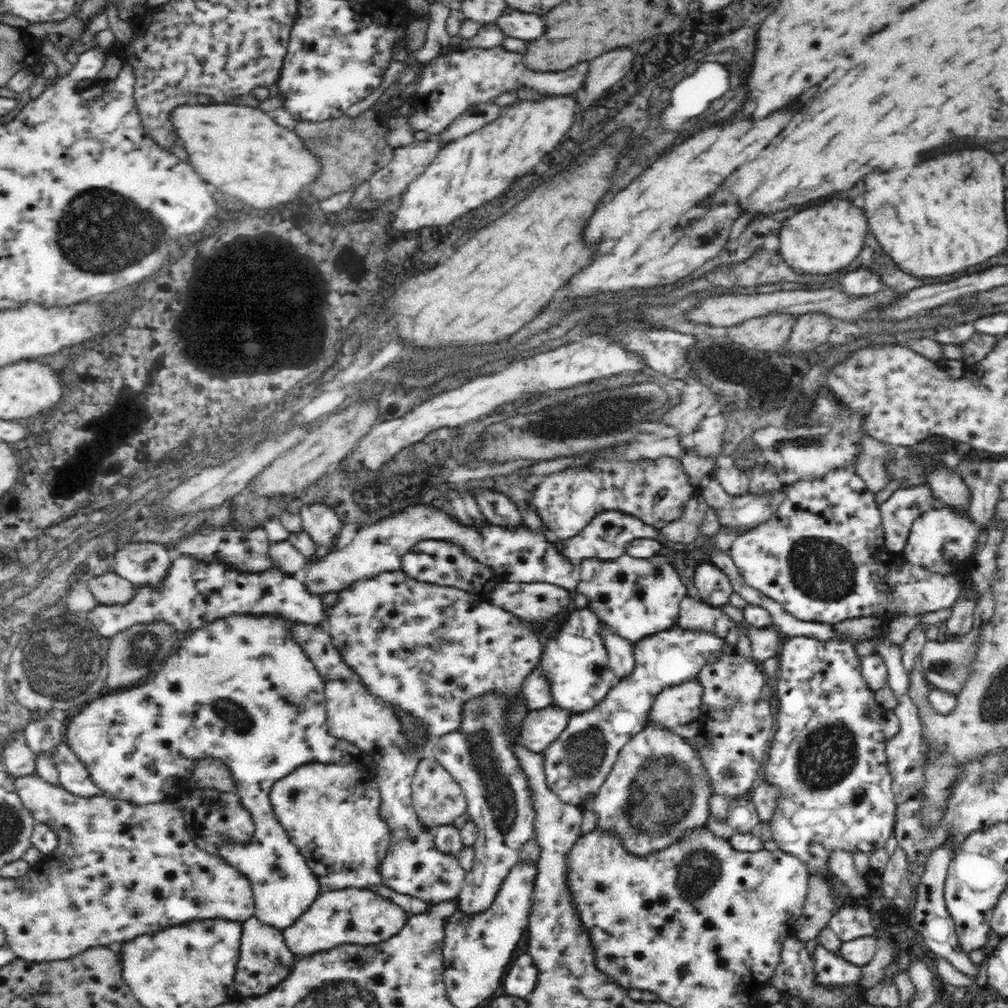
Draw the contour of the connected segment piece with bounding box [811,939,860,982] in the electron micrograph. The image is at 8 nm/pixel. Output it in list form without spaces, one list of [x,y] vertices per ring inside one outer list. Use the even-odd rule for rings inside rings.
[[[819,940],[811,941],[815,969],[821,982],[859,982],[858,967],[842,957],[835,957]]]

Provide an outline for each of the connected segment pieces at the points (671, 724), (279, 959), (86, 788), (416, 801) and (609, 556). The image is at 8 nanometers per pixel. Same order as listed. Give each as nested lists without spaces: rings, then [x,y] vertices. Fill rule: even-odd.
[[[699,676],[674,686],[666,686],[655,697],[649,718],[678,734],[693,738],[701,733],[704,685]]]
[[[256,915],[240,922],[240,944],[238,946],[234,970],[234,990],[241,996],[256,996],[268,992],[292,966],[293,952],[288,948],[283,931],[275,926],[262,922]]]
[[[62,743],[55,752],[53,763],[59,770],[62,786],[76,796],[90,798],[108,794],[92,778],[86,763],[71,749],[67,743]]]
[[[424,756],[417,764],[412,783],[412,802],[417,817],[428,828],[452,825],[452,822],[467,812],[467,802],[456,779],[434,758]]]
[[[601,512],[595,516],[578,534],[566,538],[559,539],[552,543],[554,552],[557,556],[566,558],[567,562],[572,565],[581,565],[586,559],[600,559],[603,561],[611,561],[620,556],[625,556],[629,543],[636,539],[652,539],[660,546],[672,546],[674,541],[663,534],[660,528],[656,528],[650,524],[642,522],[642,520],[632,515],[620,514],[620,512]]]

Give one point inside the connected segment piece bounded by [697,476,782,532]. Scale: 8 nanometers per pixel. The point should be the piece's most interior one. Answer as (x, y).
(741, 513)

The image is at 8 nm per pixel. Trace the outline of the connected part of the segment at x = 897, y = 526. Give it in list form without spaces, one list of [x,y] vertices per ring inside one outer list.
[[[928,486],[900,487],[878,508],[887,549],[901,553],[914,518],[932,508],[932,495]]]

